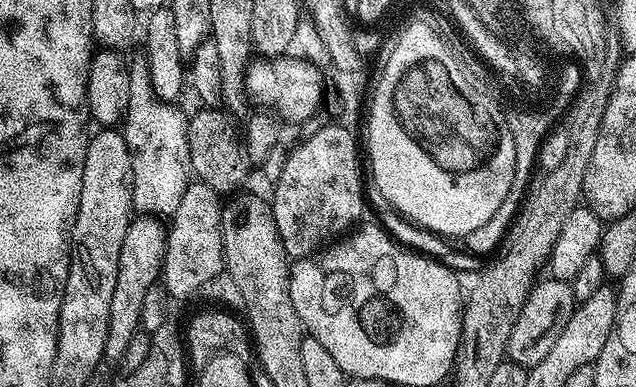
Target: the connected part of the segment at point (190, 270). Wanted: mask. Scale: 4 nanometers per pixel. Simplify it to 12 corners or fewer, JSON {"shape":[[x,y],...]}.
{"shape":[[191,181],[168,220],[163,286],[196,296],[222,274],[222,196]]}

